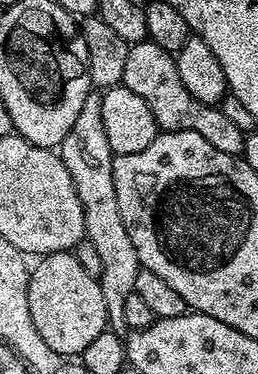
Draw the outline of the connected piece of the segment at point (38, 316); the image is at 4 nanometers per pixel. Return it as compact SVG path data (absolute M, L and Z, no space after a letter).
M72 251L40 257L32 265L27 286L27 306L40 337L62 358L80 357L94 338L107 331L109 315L103 302L100 279L87 274Z

